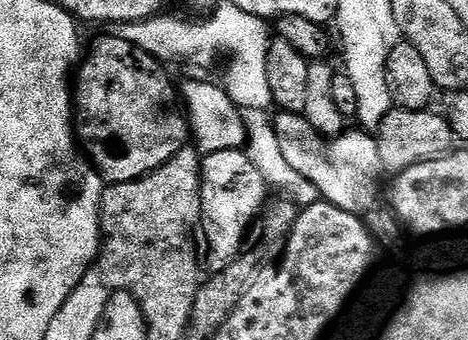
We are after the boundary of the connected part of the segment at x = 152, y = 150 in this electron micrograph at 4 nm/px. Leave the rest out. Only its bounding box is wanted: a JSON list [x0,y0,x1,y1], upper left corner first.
[71,35,191,183]

